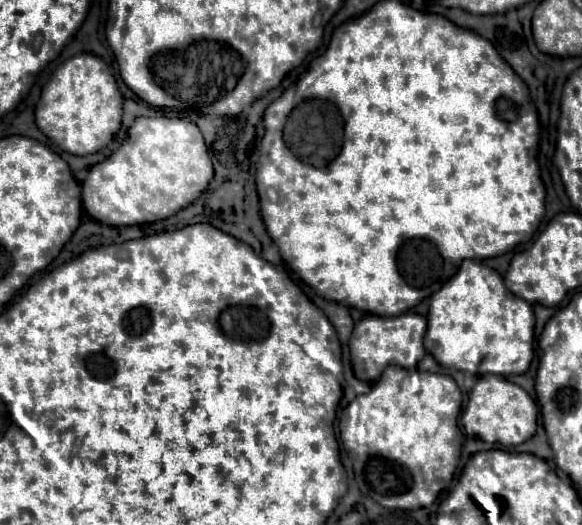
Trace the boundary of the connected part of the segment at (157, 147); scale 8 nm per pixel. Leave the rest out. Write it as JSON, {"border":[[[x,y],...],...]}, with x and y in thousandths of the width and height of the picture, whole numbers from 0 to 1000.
{"border":[[[235,223],[211,276],[177,310],[167,310],[143,345],[143,390],[149,406],[191,432],[249,429],[287,417],[328,390],[366,341],[366,310],[335,234],[304,223]]]}

